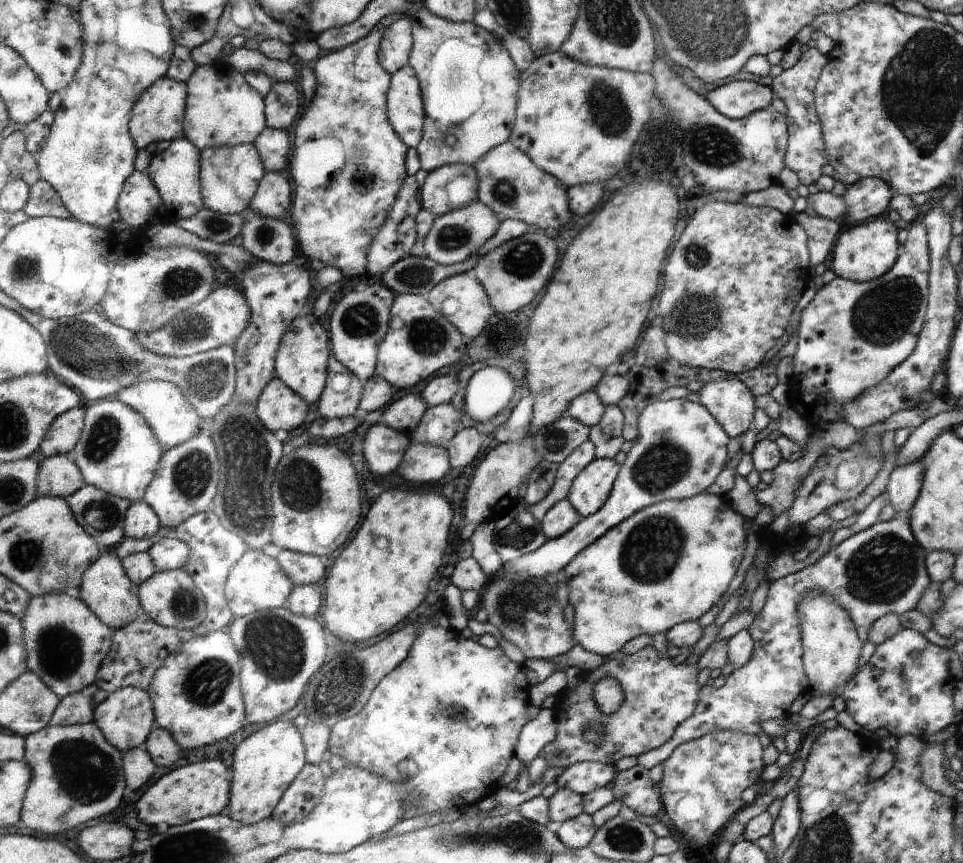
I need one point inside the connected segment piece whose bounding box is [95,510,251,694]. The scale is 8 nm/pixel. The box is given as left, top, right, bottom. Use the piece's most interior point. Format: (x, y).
(139, 650)

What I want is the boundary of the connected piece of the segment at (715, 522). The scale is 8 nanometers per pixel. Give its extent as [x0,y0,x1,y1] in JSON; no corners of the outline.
[565,492,743,658]

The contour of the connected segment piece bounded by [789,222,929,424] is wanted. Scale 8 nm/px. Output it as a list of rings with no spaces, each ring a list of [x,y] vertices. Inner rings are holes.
[[[911,222],[907,228],[907,240],[903,252],[897,256],[893,270],[873,282],[851,282],[845,278],[833,278],[825,284],[813,300],[803,308],[799,318],[797,346],[791,356],[793,376],[789,380],[789,392],[793,408],[805,418],[807,424],[823,420],[843,420],[841,406],[853,402],[859,394],[875,388],[893,368],[897,368],[915,348],[921,332],[929,294],[929,244],[927,226],[923,222]]]

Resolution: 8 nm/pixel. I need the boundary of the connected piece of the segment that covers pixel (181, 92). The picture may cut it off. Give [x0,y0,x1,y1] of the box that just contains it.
[131,76,189,150]

